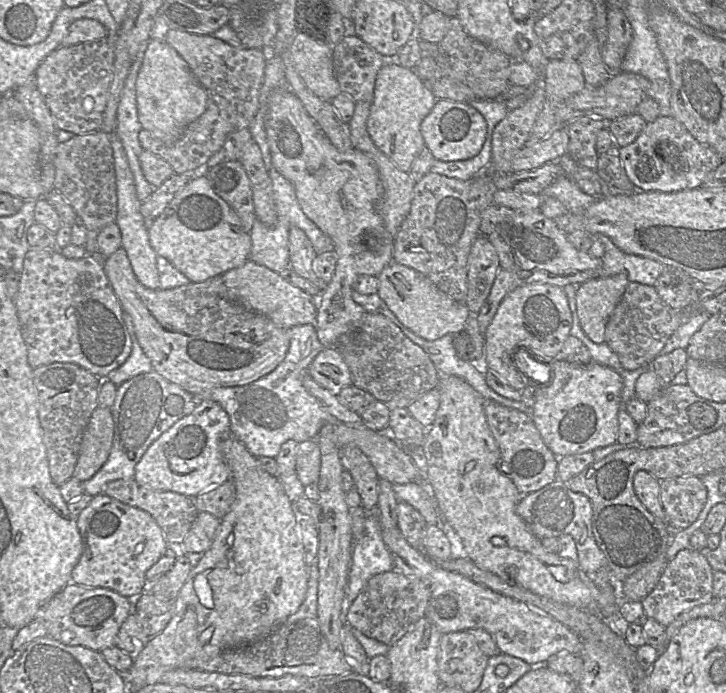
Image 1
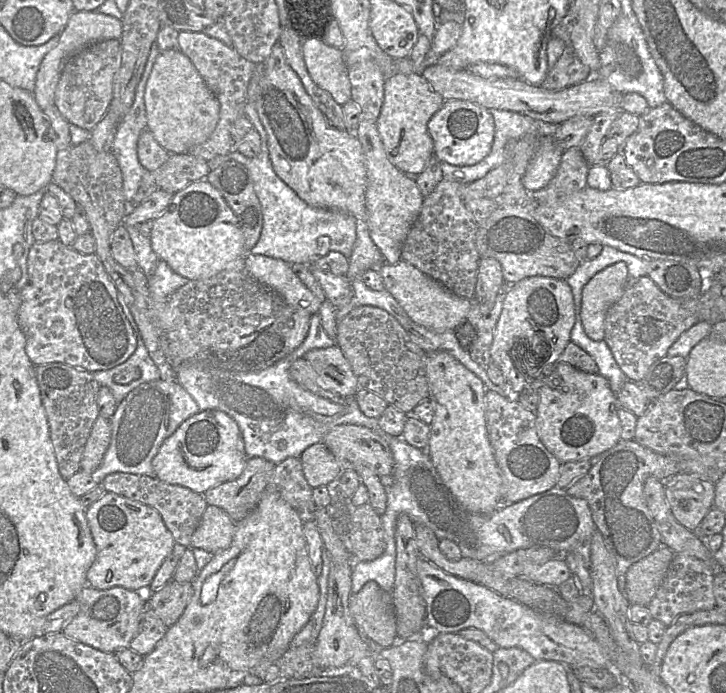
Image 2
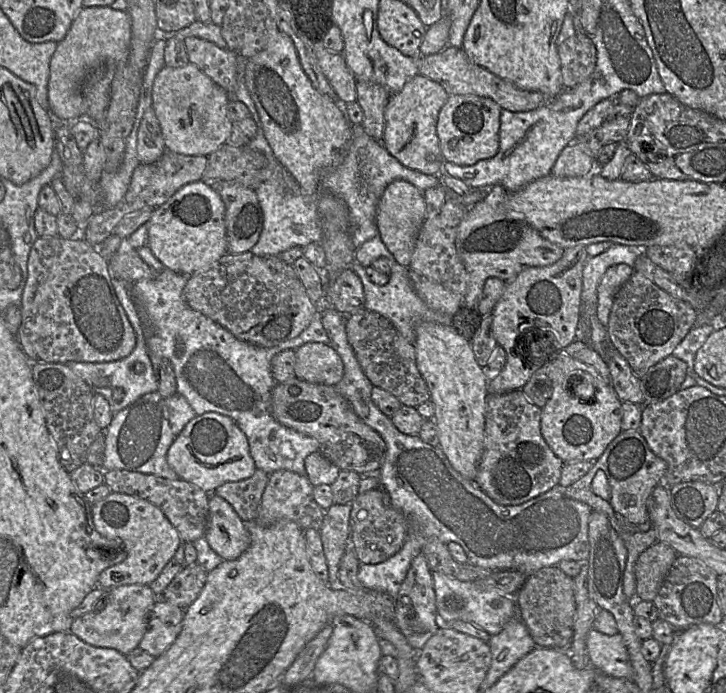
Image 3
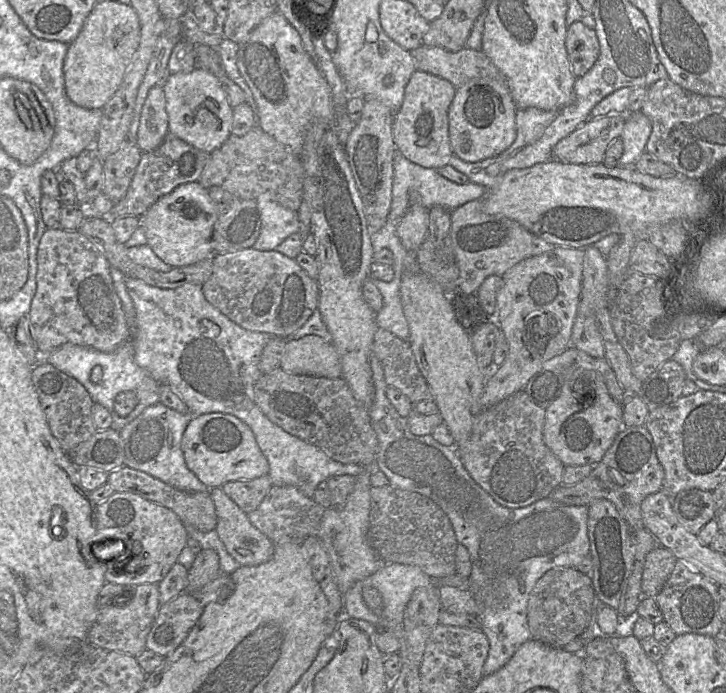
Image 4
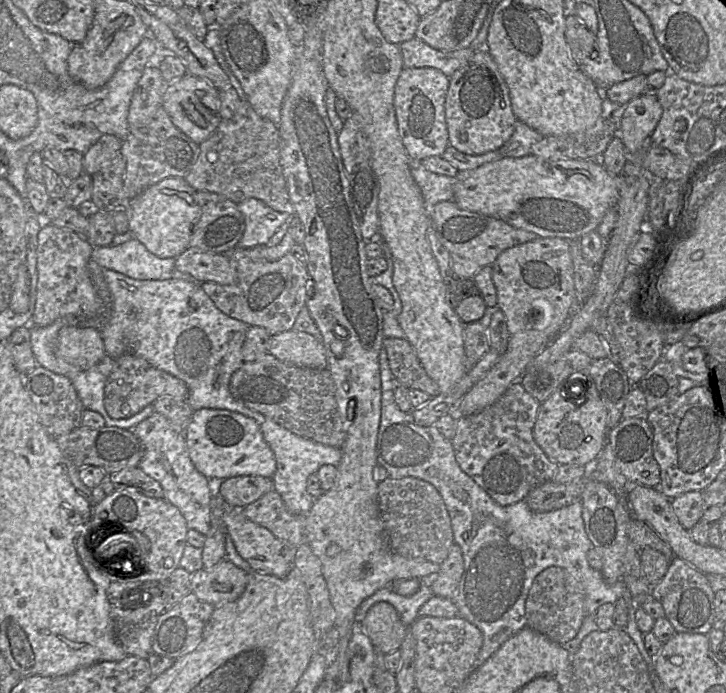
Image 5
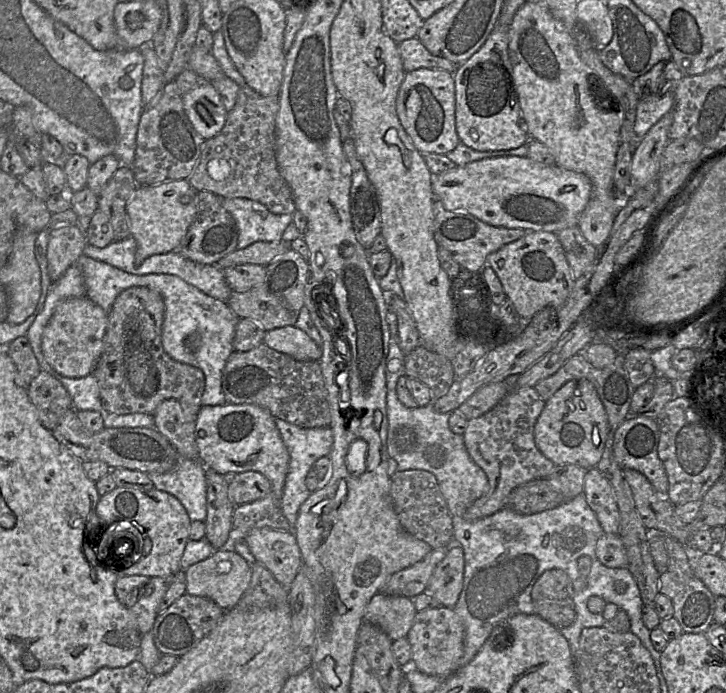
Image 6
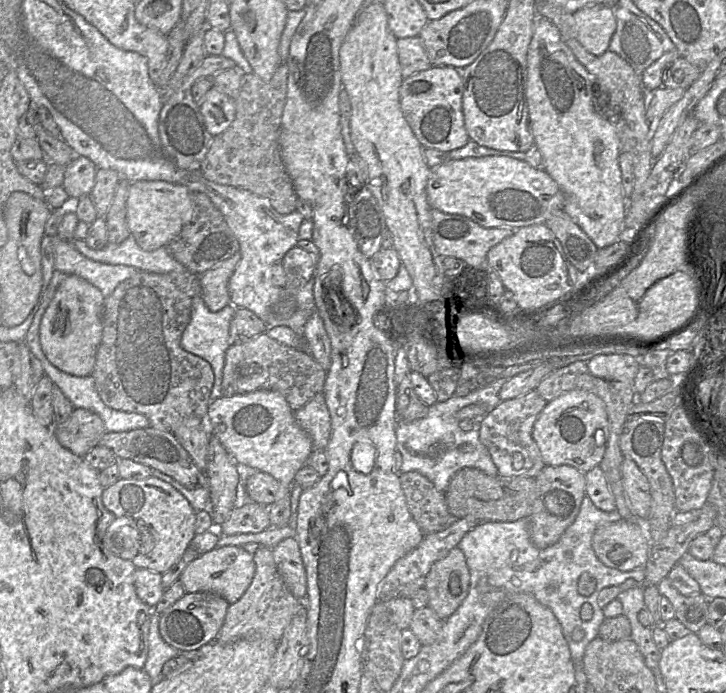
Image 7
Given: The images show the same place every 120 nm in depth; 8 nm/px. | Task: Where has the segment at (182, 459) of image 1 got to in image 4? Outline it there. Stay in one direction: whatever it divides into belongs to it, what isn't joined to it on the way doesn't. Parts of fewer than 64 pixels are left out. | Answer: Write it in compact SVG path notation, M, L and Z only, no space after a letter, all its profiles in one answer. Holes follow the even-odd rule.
M222 412L193 416L181 441L185 463L209 489L236 480L252 480L268 475L269 463L250 427L239 418Z

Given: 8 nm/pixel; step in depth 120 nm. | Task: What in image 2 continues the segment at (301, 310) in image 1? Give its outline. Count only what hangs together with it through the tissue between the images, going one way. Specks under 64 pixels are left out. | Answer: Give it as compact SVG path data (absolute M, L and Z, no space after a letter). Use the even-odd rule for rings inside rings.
M247 253L244 257L249 274L259 283L277 292L284 301L313 315L321 302L293 273L291 264L264 255Z

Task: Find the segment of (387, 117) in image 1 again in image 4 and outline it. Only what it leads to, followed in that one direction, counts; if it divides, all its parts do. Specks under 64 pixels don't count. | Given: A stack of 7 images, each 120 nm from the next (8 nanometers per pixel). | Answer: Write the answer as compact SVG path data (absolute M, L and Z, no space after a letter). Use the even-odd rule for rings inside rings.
M416 70L410 77L400 109L394 114L392 132L397 150L411 162L438 169L449 164L453 154L449 140L448 111L456 88L448 80Z

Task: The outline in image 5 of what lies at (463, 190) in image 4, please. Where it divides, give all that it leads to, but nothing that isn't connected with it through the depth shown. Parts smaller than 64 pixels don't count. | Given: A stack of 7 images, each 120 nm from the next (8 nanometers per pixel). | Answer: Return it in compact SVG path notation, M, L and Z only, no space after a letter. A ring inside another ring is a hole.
M419 161L411 162L411 174L428 208L441 201L453 201L456 178L430 172Z

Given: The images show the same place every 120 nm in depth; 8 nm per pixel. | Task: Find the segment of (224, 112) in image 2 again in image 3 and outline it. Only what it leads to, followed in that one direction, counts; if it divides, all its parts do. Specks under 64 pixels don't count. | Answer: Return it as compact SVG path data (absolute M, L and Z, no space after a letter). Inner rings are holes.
M197 37L185 38L184 44L189 62L233 97L237 87L237 54Z

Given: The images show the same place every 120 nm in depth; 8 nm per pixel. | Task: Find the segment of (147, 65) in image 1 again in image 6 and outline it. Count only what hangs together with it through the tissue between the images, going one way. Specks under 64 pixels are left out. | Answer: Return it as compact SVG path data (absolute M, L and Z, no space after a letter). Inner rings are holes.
M201 81L197 87L182 95L184 111L197 133L205 140L217 136L223 129L228 111L220 94L209 81Z

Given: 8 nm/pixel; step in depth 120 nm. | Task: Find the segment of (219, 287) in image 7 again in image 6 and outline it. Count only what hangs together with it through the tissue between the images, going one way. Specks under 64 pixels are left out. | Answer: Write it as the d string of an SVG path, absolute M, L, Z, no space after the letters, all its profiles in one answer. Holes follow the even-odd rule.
M279 240L273 242L259 241L246 248L236 249L221 258L216 264L221 270L241 264L257 264L267 266L275 258L284 254L291 248L291 242Z

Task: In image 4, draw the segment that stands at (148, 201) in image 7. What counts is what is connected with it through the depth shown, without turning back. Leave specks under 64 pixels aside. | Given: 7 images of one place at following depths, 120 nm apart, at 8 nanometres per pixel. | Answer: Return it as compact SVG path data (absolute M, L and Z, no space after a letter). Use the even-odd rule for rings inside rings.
M198 181L177 186L139 218L145 230L147 244L159 259L173 268L195 264L214 254L211 242L217 208L208 190Z

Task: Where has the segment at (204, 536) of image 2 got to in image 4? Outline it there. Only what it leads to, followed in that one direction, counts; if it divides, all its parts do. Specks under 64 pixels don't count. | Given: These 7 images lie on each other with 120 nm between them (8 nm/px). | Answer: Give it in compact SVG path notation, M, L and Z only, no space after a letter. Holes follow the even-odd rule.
M221 487L210 489L209 494L214 502L217 515L215 530L226 551L240 566L257 566L269 561L274 554L275 544L253 526L248 515L222 491Z

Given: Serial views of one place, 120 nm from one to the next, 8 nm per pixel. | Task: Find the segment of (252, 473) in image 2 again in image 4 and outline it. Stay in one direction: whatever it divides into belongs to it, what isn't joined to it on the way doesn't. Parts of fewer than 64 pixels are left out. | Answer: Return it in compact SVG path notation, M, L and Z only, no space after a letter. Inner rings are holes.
M265 475L252 480L230 481L221 488L243 512L249 514L257 509L272 485L271 479Z

